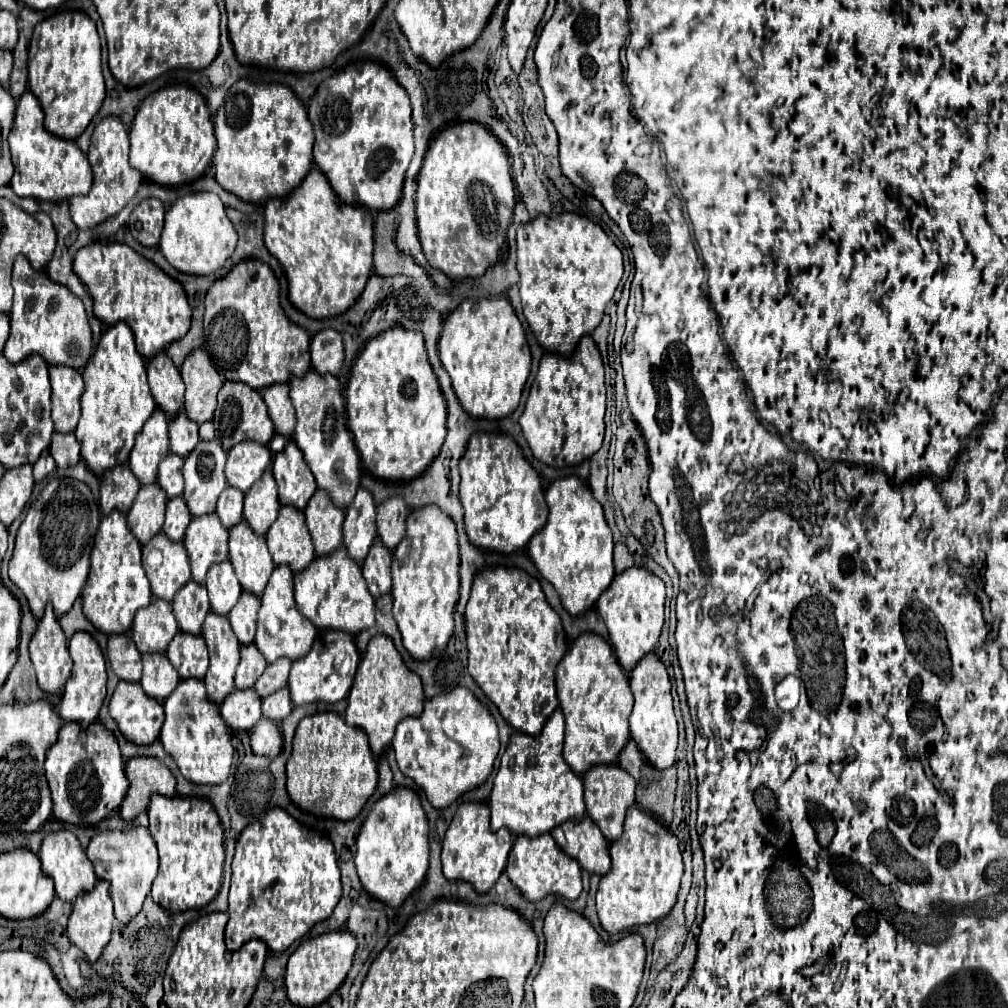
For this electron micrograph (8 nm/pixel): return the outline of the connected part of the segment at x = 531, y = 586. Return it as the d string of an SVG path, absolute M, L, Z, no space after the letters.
M486 568L474 576L470 600L464 612L466 644L468 644L468 672L484 694L498 706L504 720L520 732L530 736L540 734L546 718L558 708L554 668L566 652L566 636L560 616L546 602L538 580L530 578L522 568Z

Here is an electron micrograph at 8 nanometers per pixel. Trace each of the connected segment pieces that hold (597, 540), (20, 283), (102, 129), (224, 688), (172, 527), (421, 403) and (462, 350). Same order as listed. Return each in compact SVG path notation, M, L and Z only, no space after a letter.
M578 476L554 480L546 490L546 502L550 510L546 526L528 542L528 554L540 574L556 588L562 606L572 616L578 616L598 600L614 578L612 532L590 486Z
M18 256L12 270L14 306L10 312L10 338L4 356L10 364L22 362L30 354L40 354L48 364L70 368L86 366L92 354L92 330L82 300L66 286L52 282L46 272L34 270L24 256Z
M106 116L100 120L92 134L92 144L88 150L88 160L94 170L94 184L86 196L70 198L70 216L78 228L94 228L116 216L136 194L142 184L142 174L134 170L128 162L128 130L116 116Z
M214 612L206 616L202 636L210 652L210 668L204 676L204 684L210 700L220 704L230 692L234 692L234 672L240 662L240 642L232 632L228 618Z
M182 496L178 498L172 498L168 500L168 508L166 508L166 520L164 520L164 526L162 526L162 532L174 540L174 542L180 542L184 538L184 532L188 528L192 520L192 514L186 506L186 500Z
M390 328L378 334L378 338L366 342L350 372L350 382L346 388L346 412L348 428L354 434L354 444L360 458L374 476L388 480L412 480L432 464L446 438L446 400L440 394L436 374L428 362L422 334Z
M468 298L456 310L452 310L446 320L438 340L438 354L444 370L452 380L452 388L462 404L462 408L474 418L498 420L512 414L522 396L522 388L530 376L530 346L524 336L522 322L516 318L508 298Z

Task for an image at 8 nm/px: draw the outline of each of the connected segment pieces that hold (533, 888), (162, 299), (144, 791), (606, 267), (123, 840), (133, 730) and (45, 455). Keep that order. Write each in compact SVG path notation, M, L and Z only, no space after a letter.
M540 834L540 836L518 836L506 864L506 874L510 882L530 900L536 902L548 894L562 896L566 900L576 900L582 892L582 882L580 882L580 864L564 854L554 838L550 834Z
M92 242L78 250L74 272L86 284L94 300L94 314L106 324L124 320L134 332L138 352L144 358L152 358L158 350L164 350L170 342L188 332L192 312L180 282L172 280L154 262L136 254L130 246L122 242Z
M130 758L126 762L126 778L130 782L130 788L120 806L120 816L124 820L134 820L140 812L144 812L152 794L176 794L176 780L168 766L158 758Z
M566 212L560 218L546 214L520 224L518 234L518 272L524 316L544 350L566 356L578 340L600 324L606 304L624 274L622 252L606 232L586 216Z
M144 826L132 830L104 830L90 840L86 854L94 864L96 876L110 882L114 916L120 924L126 924L130 918L134 918L140 912L144 898L150 894L152 880L156 878L158 872L158 852L154 838Z
M120 680L110 698L110 716L134 744L152 744L164 724L164 708L138 682Z
M46 448L46 450L40 454L38 462L34 464L34 480L36 480L36 482L44 480L44 478L54 470L54 468L56 468L56 462L54 462L54 458L52 458L50 450Z

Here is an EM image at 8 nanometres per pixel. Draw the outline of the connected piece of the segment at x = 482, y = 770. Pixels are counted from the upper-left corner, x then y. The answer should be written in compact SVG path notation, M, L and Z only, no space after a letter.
M454 688L452 692L426 700L420 716L404 718L396 726L392 748L402 774L424 790L434 808L446 808L458 796L478 788L488 778L500 740L490 710L468 688Z

